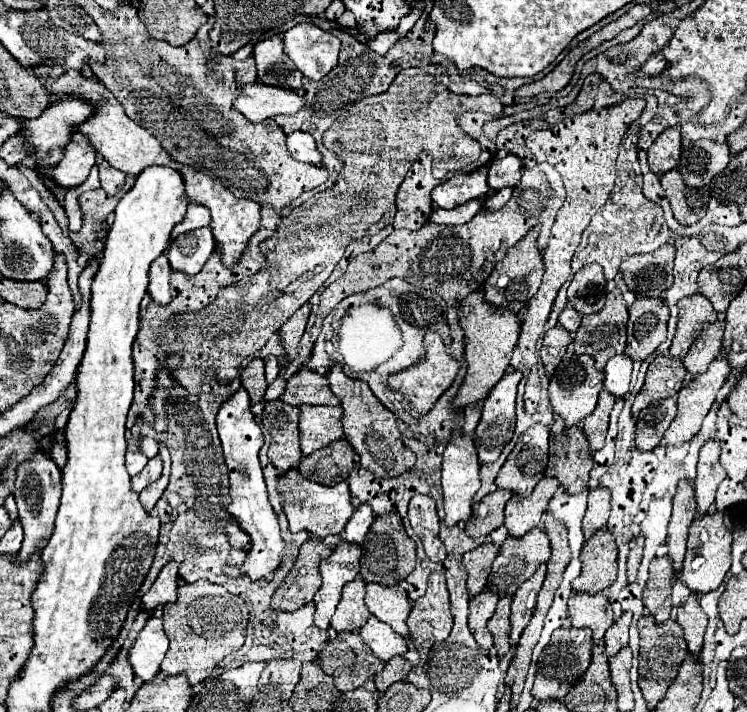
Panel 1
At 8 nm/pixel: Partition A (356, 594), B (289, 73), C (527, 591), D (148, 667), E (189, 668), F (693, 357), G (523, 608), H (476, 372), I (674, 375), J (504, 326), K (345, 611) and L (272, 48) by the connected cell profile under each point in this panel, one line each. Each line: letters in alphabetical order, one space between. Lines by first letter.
A K
B L
C G
D
E
F
H J
I

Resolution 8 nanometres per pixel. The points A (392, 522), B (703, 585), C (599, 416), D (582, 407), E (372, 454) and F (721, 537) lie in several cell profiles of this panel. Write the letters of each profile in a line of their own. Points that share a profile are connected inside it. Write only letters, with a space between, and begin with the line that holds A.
A
B F
C
D
E

